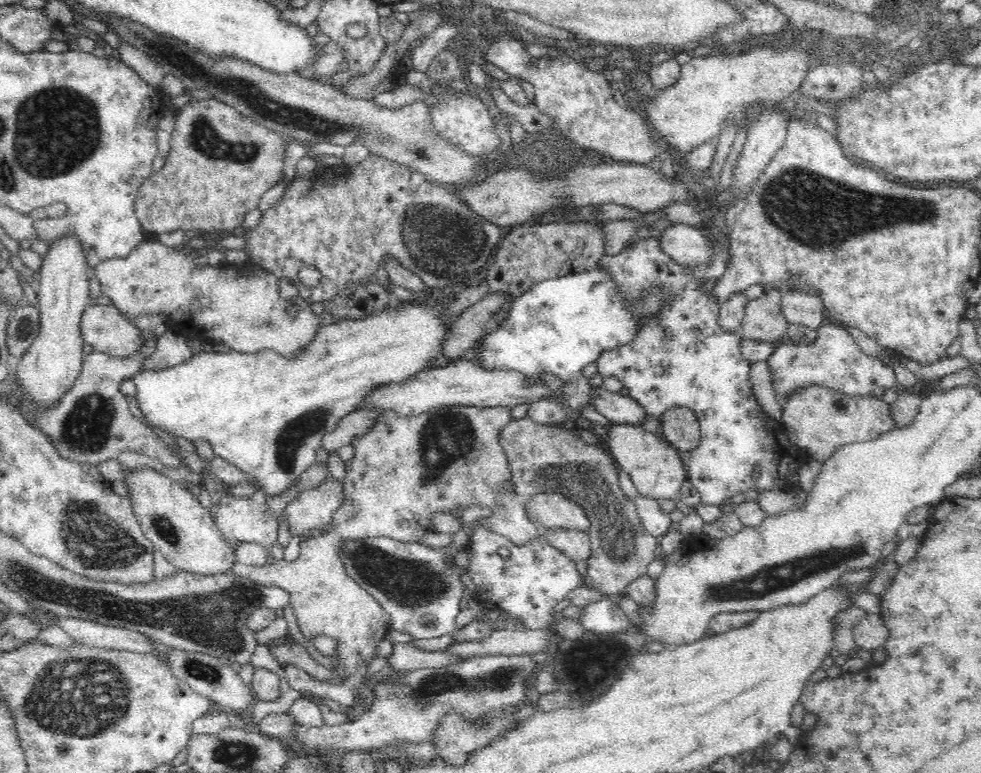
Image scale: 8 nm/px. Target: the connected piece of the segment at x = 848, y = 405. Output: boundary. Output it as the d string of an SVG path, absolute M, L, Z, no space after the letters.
M804 386L795 389L790 392L786 402L781 405L783 412L780 422L786 426L785 433L790 442L793 442L800 451L806 453L807 460L824 463L826 460L830 460L841 446L874 440L895 427L894 419L890 415L890 404L882 399L877 399L873 395L850 396L827 386Z

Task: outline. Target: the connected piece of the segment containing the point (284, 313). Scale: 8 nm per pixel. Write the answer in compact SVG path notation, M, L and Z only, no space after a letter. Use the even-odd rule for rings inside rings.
M155 235L144 238L124 258L109 258L99 262L93 272L101 284L102 293L127 318L140 314L162 316L169 329L186 337L196 337L201 342L215 340L218 344L228 344L231 350L254 353L260 350L275 350L286 358L296 358L306 350L306 346L316 338L320 330L320 317L310 309L304 298L280 298L279 277L250 262L242 266L214 268L199 264L198 260L186 258L179 248L166 247ZM288 306L299 308L298 316L290 316Z

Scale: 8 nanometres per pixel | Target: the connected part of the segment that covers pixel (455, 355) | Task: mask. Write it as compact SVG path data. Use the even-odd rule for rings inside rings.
M488 294L480 302L470 305L464 312L452 321L445 332L442 341L442 352L452 362L460 360L474 343L486 332L488 322L496 311L507 309L512 302L508 295Z

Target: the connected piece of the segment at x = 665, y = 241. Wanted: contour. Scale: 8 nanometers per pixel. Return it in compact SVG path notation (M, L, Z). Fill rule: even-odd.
M670 225L661 236L662 251L683 267L702 266L714 258L712 241L698 227Z

